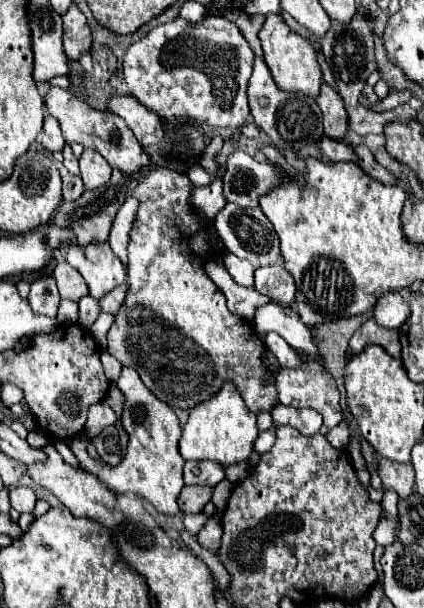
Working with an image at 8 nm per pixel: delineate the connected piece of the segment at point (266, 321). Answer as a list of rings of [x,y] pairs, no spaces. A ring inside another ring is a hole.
[[[263,304],[253,314],[253,324],[259,334],[277,332],[281,338],[287,340],[289,346],[307,352],[311,358],[317,358],[317,344],[313,342],[311,328],[305,326],[299,318],[299,314],[289,306],[279,304]]]

